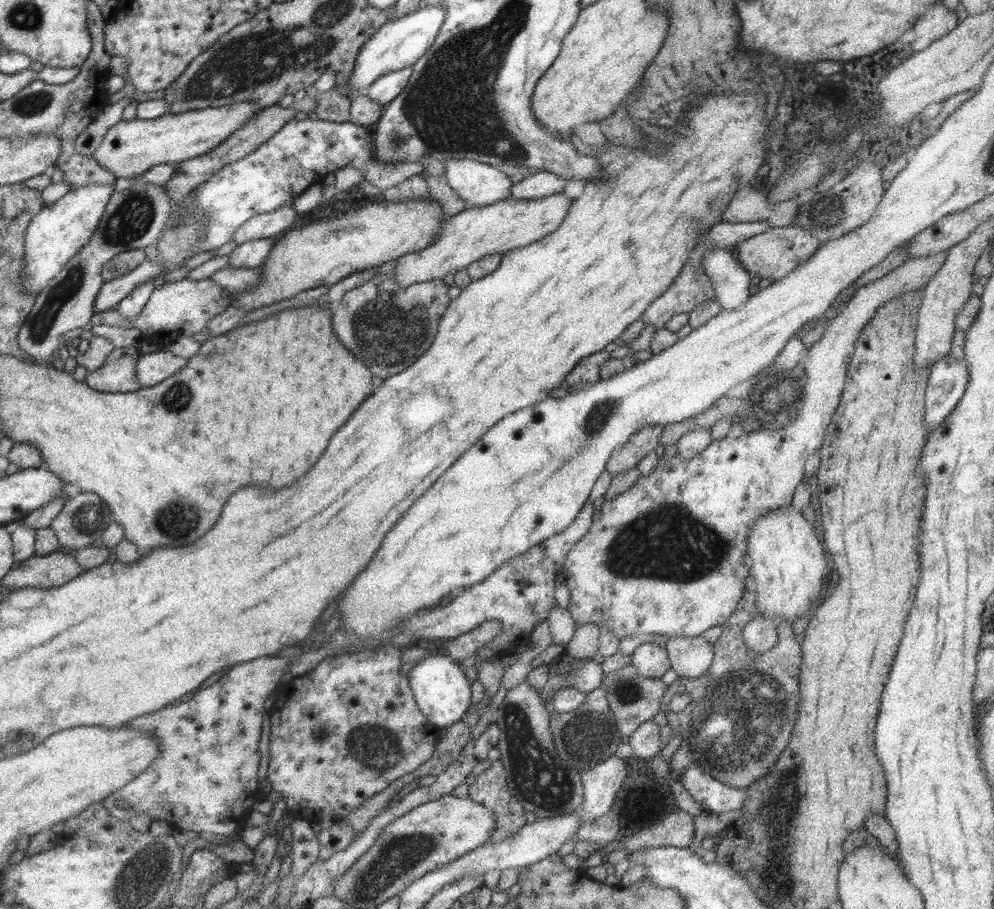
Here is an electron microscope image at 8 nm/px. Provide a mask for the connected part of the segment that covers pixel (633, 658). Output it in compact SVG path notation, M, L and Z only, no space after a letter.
M655 643L640 644L630 656L629 664L645 678L660 679L670 668L670 662L664 648Z

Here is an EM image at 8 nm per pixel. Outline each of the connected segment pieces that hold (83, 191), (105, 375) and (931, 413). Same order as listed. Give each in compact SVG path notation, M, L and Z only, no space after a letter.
M88 184L81 188L70 188L54 203L45 204L29 221L24 234L24 259L20 272L20 279L26 292L39 294L63 265L88 243L113 193L113 185L106 184Z
M134 346L114 348L105 359L105 362L94 371L88 371L85 375L84 382L89 388L97 392L133 392L141 388L135 378L135 363L140 357Z
M947 354L929 371L924 392L926 431L934 429L956 405L968 383L967 363Z

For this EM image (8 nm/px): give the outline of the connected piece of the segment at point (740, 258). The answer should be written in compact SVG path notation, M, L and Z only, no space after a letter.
M789 224L784 227L770 227L761 234L737 243L729 251L751 276L771 278L772 281L775 281L781 280L798 264L803 264L808 259L808 256L817 251L822 244L823 242L815 240L815 237L811 236L809 232Z

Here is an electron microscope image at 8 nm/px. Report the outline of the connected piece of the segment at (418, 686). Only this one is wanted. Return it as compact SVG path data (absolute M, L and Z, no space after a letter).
M437 651L434 656L422 657L406 674L409 688L413 693L417 708L427 720L440 729L461 720L461 716L471 706L470 681L463 668L445 654Z

